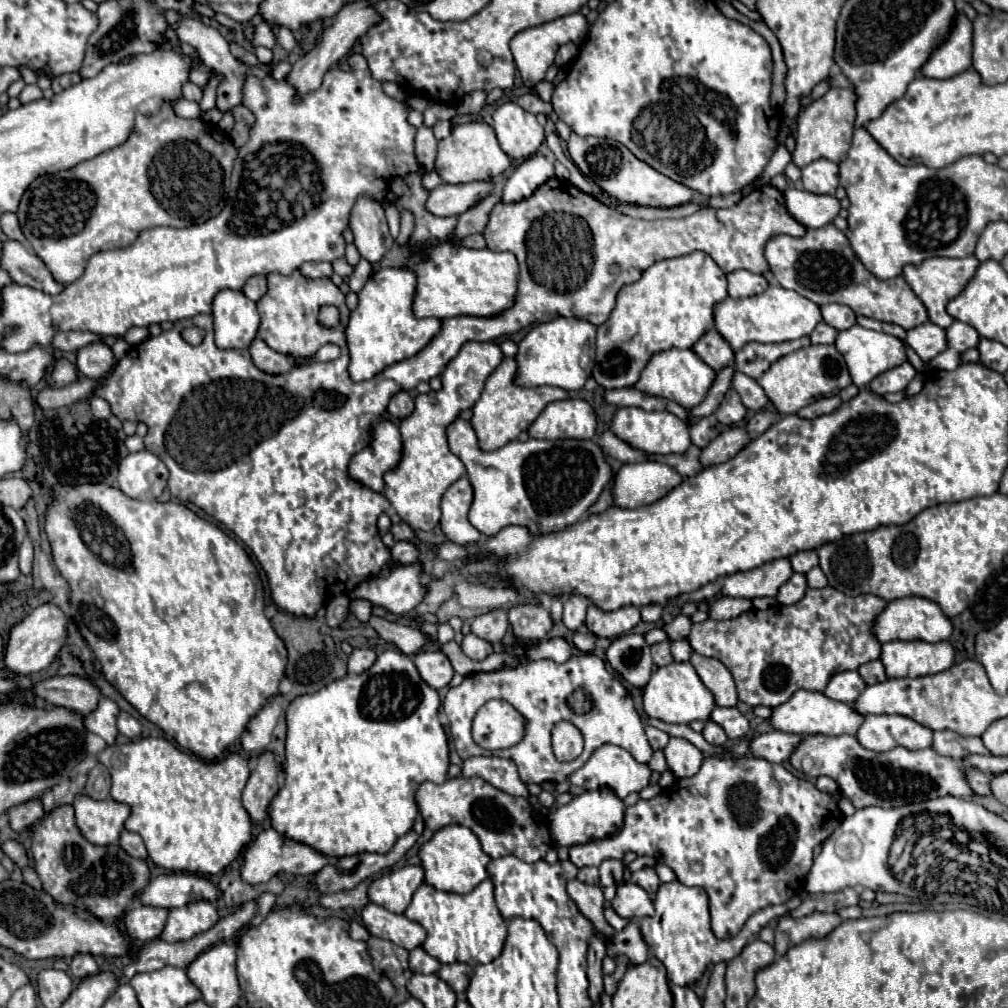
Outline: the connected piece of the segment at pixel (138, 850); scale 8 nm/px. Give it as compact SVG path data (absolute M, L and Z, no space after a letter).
M123 830L123 832L121 832L121 838L119 838L119 846L121 846L129 856L135 856L135 858L147 858L145 844L143 844L141 836L135 834L135 832Z

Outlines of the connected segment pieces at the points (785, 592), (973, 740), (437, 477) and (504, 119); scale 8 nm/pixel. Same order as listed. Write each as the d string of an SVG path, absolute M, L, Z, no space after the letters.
M793 574L777 592L777 602L783 604L783 606L789 606L789 604L795 604L803 598L805 594L805 588L807 588L807 580L803 574Z
M953 730L935 732L933 748L935 748L937 754L949 756L949 758L965 758L965 756L971 756L971 754L983 754L983 756L991 754L985 748L981 738L977 738L977 736L961 736L961 734L953 732Z
M465 342L459 354L447 364L441 374L443 388L439 392L417 395L413 413L401 420L399 430L403 438L403 454L399 464L393 470L385 472L383 494L391 502L399 518L413 530L431 530L439 524L439 502L443 492L465 474L463 462L455 454L451 454L447 446L445 426L457 418L459 410L473 408L473 404L481 396L487 376L501 364L501 360L501 348L495 342Z
M505 102L493 112L493 130L503 152L511 158L533 156L545 140L543 126L517 102Z

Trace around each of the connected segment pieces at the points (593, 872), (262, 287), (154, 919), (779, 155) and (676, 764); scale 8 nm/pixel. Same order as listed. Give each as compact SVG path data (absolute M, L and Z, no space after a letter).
M581 868L577 878L585 884L599 884L599 870L597 868Z
M255 274L255 276L251 276L251 278L245 282L245 286L243 286L241 290L243 290L243 294L245 294L247 298L251 298L253 302L257 302L257 300L267 292L267 280L265 280L263 274Z
M141 904L129 910L123 918L127 936L139 942L151 942L159 938L159 932L163 930L163 924L167 920L167 912L167 908L155 908L149 904Z
M778 144L770 161L761 173L761 175L754 181L757 187L770 184L772 178L778 174L783 174L786 166L791 161L791 153L787 150L785 145Z
M669 738L669 744L663 748L669 770L675 774L675 778L687 778L699 772L703 754L699 748L695 748L685 738Z

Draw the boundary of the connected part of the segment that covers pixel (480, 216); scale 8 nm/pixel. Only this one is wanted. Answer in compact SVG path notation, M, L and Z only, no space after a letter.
M493 192L489 194L485 200L481 200L477 206L469 208L465 214L461 214L457 218L457 226L455 226L455 236L457 238L463 238L463 236L469 236L469 234L475 234L475 232L481 232L487 224L487 216L491 212L491 208L501 200L499 192Z

